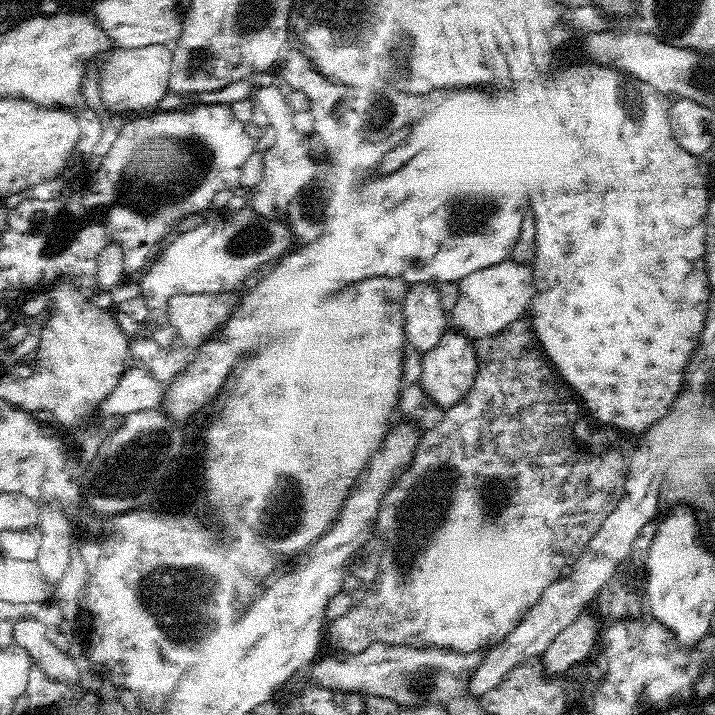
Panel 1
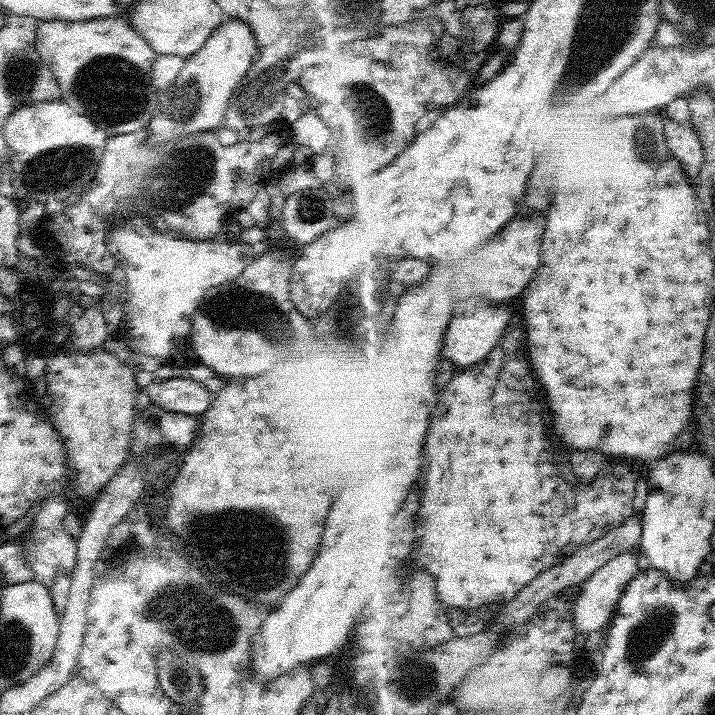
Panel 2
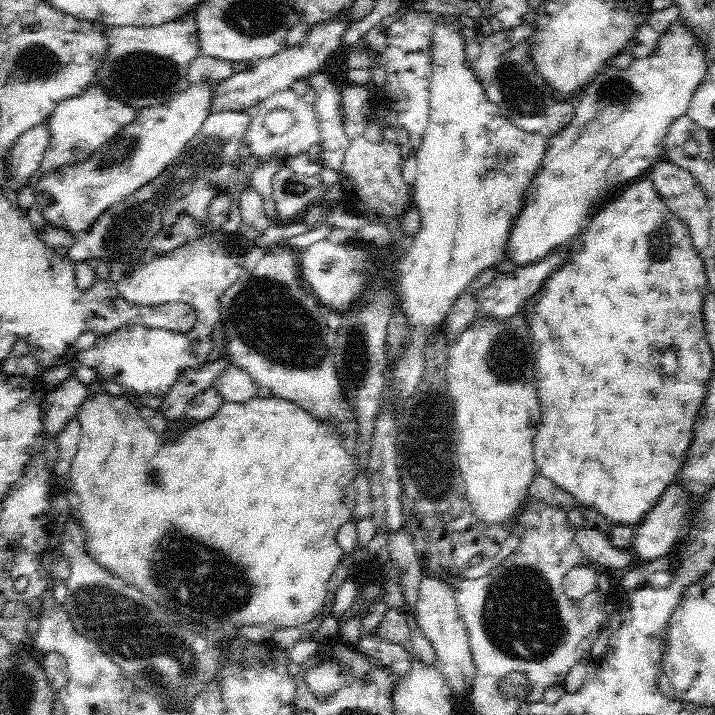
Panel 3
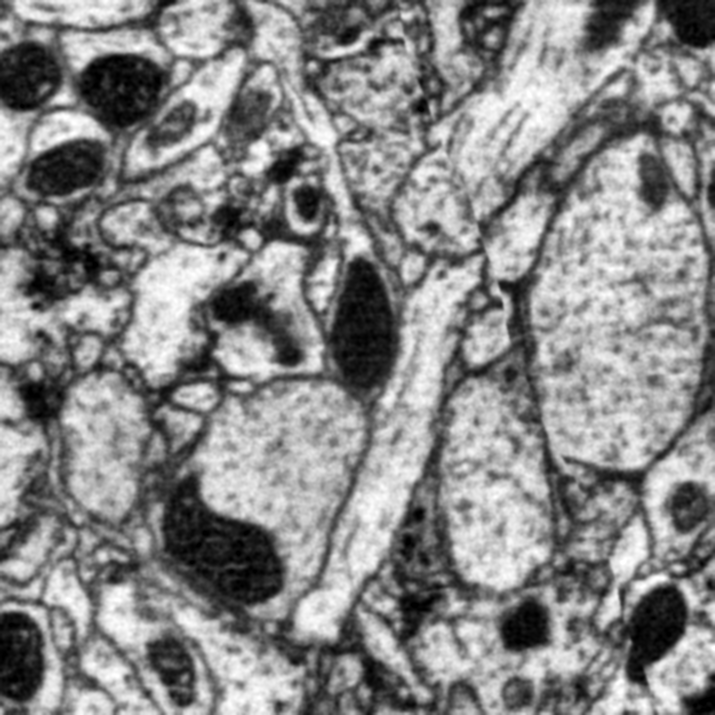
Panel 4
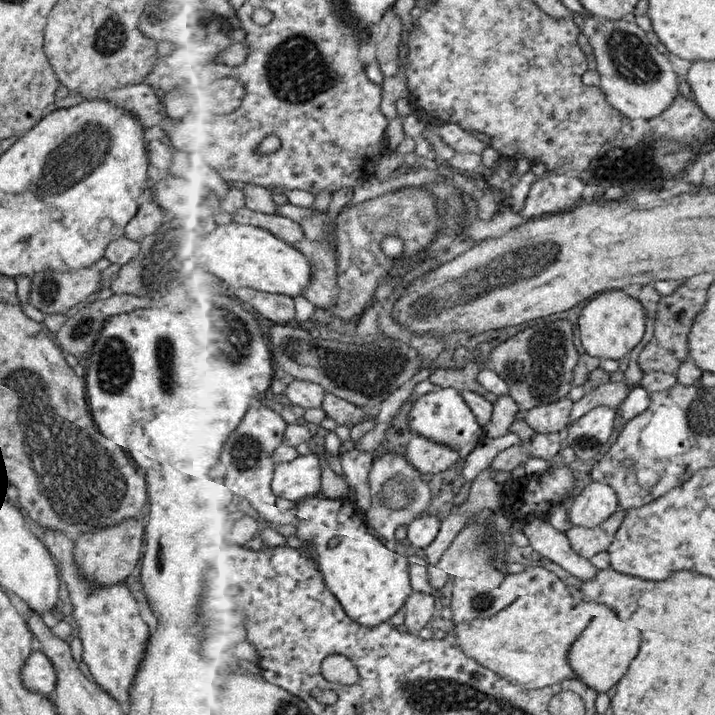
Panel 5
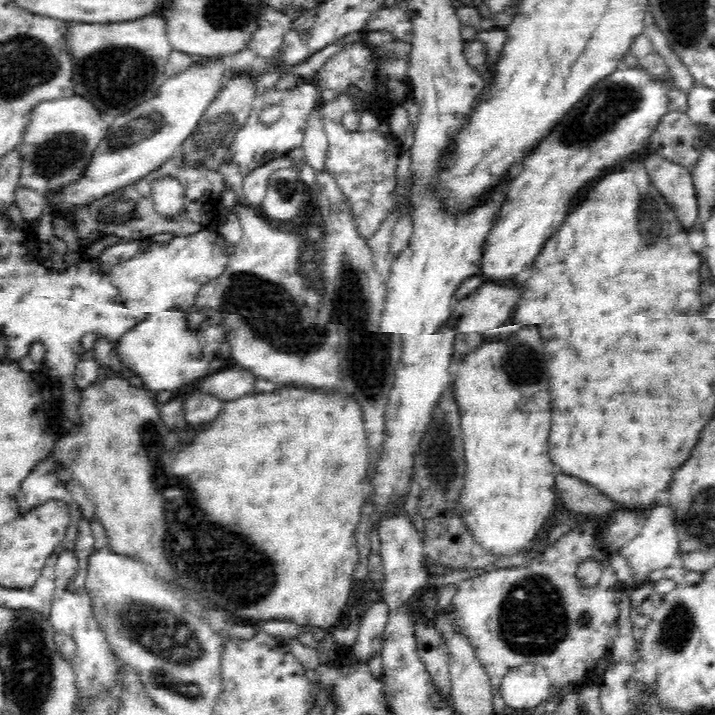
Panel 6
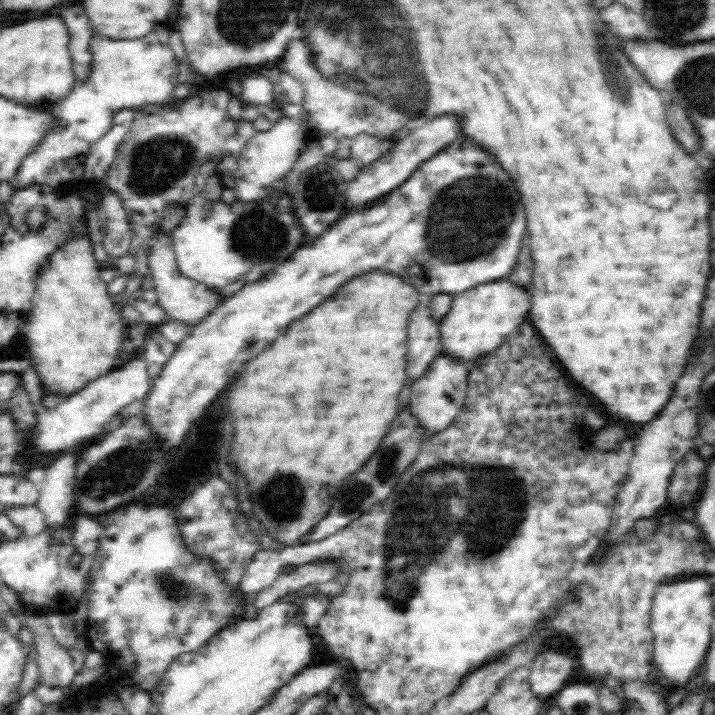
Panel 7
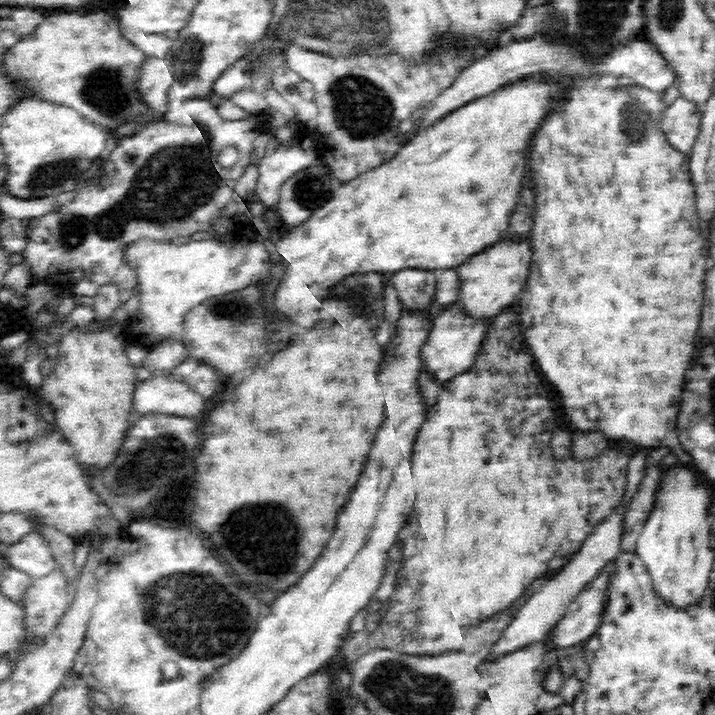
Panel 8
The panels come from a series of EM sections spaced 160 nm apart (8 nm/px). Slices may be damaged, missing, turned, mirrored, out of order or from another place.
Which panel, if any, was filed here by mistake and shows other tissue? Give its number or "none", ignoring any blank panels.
5

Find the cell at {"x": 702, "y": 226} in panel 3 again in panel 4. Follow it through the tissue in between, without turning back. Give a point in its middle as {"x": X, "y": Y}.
{"x": 679, "y": 154}

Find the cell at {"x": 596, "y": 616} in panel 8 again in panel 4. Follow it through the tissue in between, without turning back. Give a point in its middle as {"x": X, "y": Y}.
{"x": 632, "y": 547}

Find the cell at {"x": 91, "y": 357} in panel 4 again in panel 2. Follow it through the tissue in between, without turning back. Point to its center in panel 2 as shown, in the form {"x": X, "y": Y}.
{"x": 91, "y": 332}

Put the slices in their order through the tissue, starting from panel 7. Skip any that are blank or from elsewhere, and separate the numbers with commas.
7, 1, 8, 2, 4, 6, 3

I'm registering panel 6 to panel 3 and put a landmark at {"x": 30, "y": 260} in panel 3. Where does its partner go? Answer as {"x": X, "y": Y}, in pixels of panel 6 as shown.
{"x": 19, "y": 260}

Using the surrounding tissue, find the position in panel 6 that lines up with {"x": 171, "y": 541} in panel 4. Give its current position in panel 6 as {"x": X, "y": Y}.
{"x": 178, "y": 531}

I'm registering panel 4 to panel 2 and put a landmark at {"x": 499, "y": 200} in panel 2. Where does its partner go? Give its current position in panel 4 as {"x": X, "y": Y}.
{"x": 496, "y": 199}

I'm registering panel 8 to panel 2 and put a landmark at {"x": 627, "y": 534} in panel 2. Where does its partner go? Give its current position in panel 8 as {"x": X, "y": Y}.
{"x": 622, "y": 532}

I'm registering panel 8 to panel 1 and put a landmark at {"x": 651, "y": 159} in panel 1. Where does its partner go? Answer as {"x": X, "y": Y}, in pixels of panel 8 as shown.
{"x": 643, "y": 154}

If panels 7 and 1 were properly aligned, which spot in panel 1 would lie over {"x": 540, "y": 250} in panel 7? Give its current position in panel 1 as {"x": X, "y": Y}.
{"x": 542, "y": 244}

